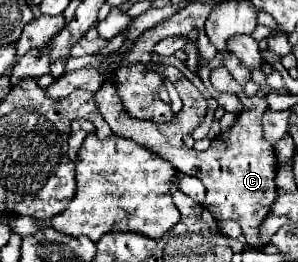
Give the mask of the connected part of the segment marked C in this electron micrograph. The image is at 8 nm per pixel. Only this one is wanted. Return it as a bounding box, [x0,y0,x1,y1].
[93,80,277,246]

